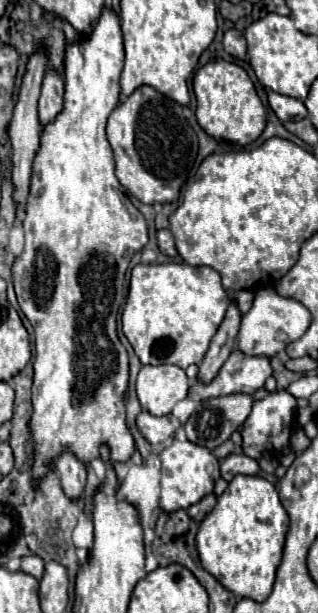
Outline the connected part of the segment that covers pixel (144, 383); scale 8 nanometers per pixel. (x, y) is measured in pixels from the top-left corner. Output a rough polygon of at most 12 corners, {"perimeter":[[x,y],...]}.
{"perimeter":[[176,365],[138,373],[140,405],[170,415],[188,397],[190,381]]}

